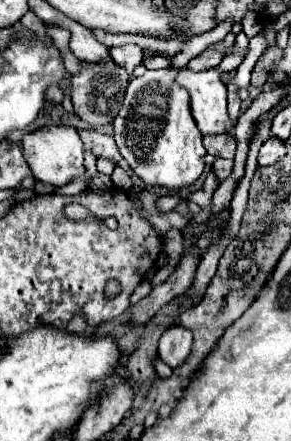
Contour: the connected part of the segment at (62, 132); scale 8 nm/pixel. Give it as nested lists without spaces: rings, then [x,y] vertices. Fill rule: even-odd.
[[[48,124],[40,130],[34,130],[30,134],[26,134],[20,142],[22,146],[22,154],[32,170],[32,176],[36,178],[36,182],[42,184],[52,184],[52,186],[64,186],[68,184],[72,178],[82,176],[84,174],[84,146],[82,140],[76,132],[76,128],[66,126],[66,124]]]

